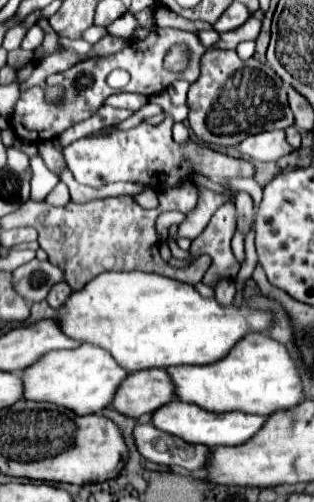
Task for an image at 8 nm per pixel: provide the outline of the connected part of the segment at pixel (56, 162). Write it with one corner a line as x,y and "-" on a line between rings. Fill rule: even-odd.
44,141
44,143
38,143
38,153
42,157
42,161
46,163
46,167
54,173
58,173
64,165
64,159
62,159
62,153
52,145
52,141

